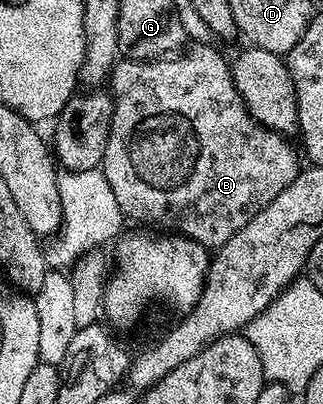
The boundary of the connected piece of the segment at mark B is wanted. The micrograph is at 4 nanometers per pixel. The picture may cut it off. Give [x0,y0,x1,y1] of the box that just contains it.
[100,45,300,249]

